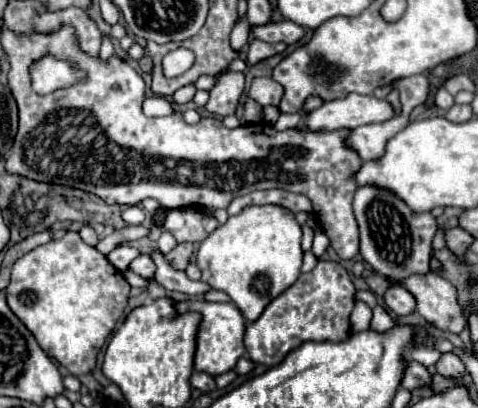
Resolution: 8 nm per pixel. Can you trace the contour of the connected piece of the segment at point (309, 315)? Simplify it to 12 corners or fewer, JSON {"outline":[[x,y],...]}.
{"outline":[[319,260],[247,324],[255,364],[345,342],[355,288]]}

